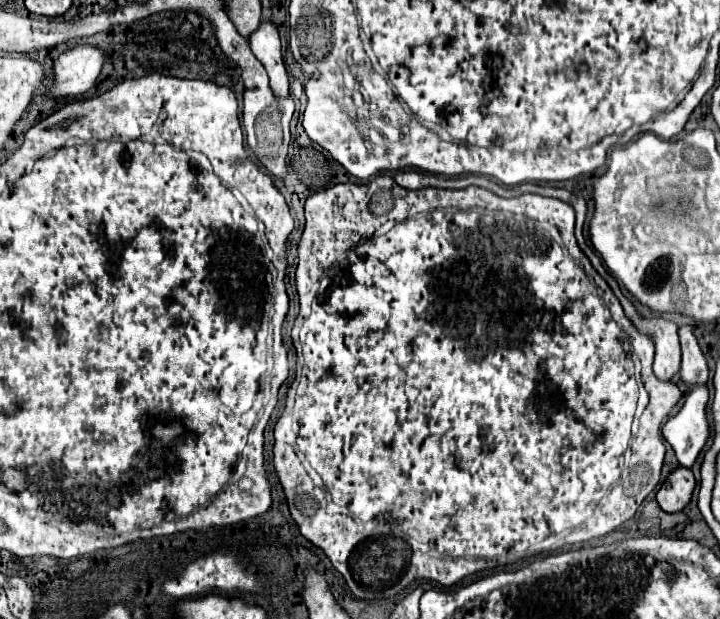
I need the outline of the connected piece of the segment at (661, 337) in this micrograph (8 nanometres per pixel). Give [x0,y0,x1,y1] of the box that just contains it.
[577,240,681,380]

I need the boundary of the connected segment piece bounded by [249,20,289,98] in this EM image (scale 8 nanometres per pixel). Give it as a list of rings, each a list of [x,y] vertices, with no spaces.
[[[269,20],[261,22],[255,34],[251,34],[249,42],[251,42],[253,54],[265,66],[275,94],[281,98],[289,96],[289,78],[283,64],[283,56],[281,56],[281,40],[279,40],[277,26]]]

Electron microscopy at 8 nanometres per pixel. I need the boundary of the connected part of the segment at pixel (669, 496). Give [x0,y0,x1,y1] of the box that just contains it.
[657,466,695,512]

